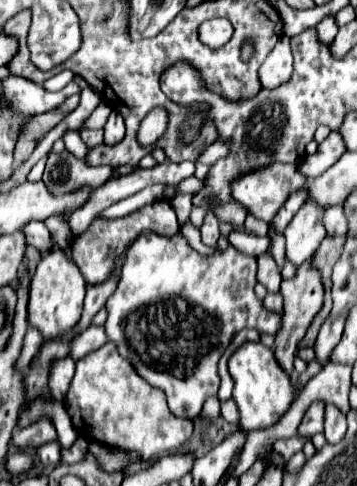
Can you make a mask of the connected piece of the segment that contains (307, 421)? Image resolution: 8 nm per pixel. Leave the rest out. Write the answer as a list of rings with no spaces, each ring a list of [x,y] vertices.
[[[311,403],[311,407],[305,411],[299,427],[297,427],[297,437],[313,437],[315,433],[321,433],[323,427],[323,403]]]

